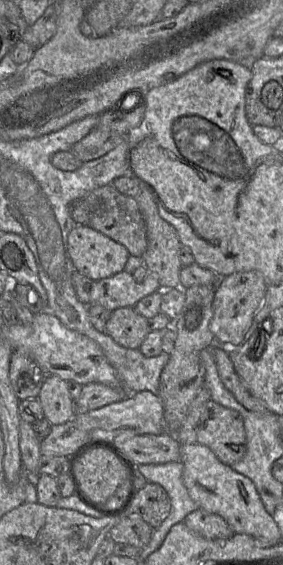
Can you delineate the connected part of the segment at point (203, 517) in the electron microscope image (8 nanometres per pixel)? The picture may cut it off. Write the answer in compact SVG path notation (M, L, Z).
M202 509L188 514L183 523L192 532L206 539L227 539L235 534L221 516Z

